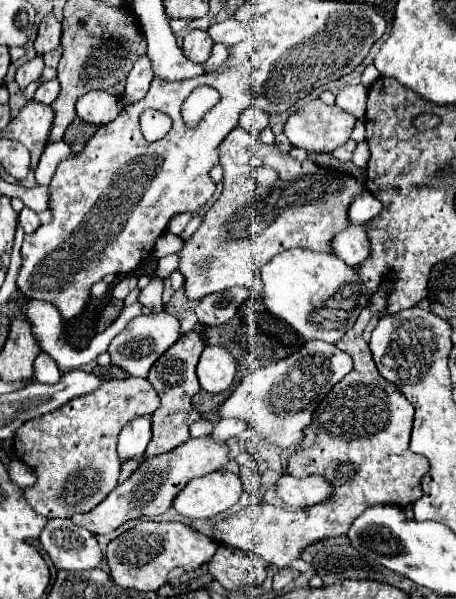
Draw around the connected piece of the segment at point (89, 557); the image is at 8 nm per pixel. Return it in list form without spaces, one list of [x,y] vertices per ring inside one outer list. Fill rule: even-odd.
[[[69,518],[49,520],[39,540],[59,570],[91,570],[91,568],[99,568],[103,562],[103,554],[101,554],[97,536],[81,526],[75,526],[73,520]]]

